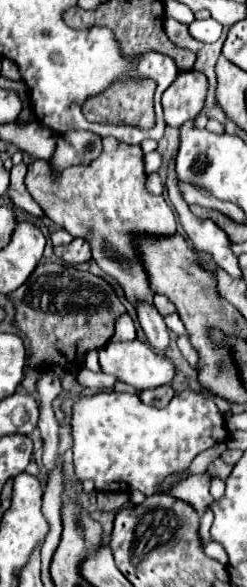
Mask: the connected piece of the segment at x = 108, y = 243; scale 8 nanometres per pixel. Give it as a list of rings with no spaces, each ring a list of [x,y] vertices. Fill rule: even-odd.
[[[112,136],[102,140],[102,154],[88,166],[76,166],[70,170],[62,170],[60,174],[54,174],[48,170],[48,162],[34,160],[28,166],[26,174],[26,188],[32,194],[32,198],[44,208],[46,216],[56,222],[60,228],[68,230],[72,236],[80,236],[90,242],[92,246],[92,258],[94,262],[110,276],[118,280],[118,284],[124,288],[126,298],[130,304],[136,306],[136,302],[148,302],[154,304],[156,292],[150,286],[150,276],[144,268],[144,262],[140,258],[138,250],[138,238],[140,236],[152,236],[152,238],[168,238],[176,234],[176,216],[172,206],[162,196],[152,196],[146,186],[146,172],[144,172],[144,154],[140,146],[124,144]]]

